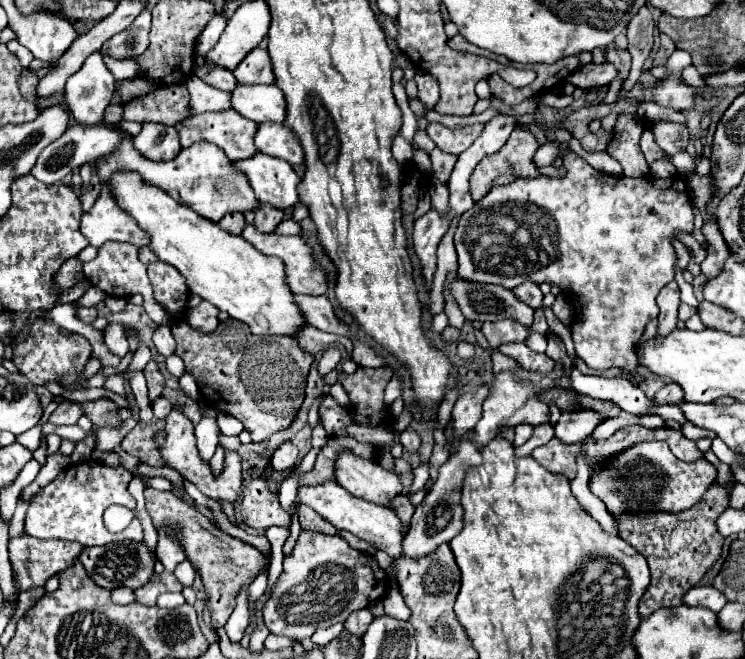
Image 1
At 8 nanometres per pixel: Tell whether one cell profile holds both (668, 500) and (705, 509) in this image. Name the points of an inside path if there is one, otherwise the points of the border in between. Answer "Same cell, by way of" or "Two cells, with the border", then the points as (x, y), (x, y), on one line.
Two cells, with the border (615, 518), (626, 514), (658, 512), (679, 514), (680, 512), (688, 511), (704, 497), (704, 494), (712, 487), (712, 484), (716, 482)

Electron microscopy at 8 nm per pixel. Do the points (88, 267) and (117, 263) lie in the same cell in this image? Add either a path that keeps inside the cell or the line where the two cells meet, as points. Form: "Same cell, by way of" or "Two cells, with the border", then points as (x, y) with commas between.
Same cell, by way of (102, 260)

